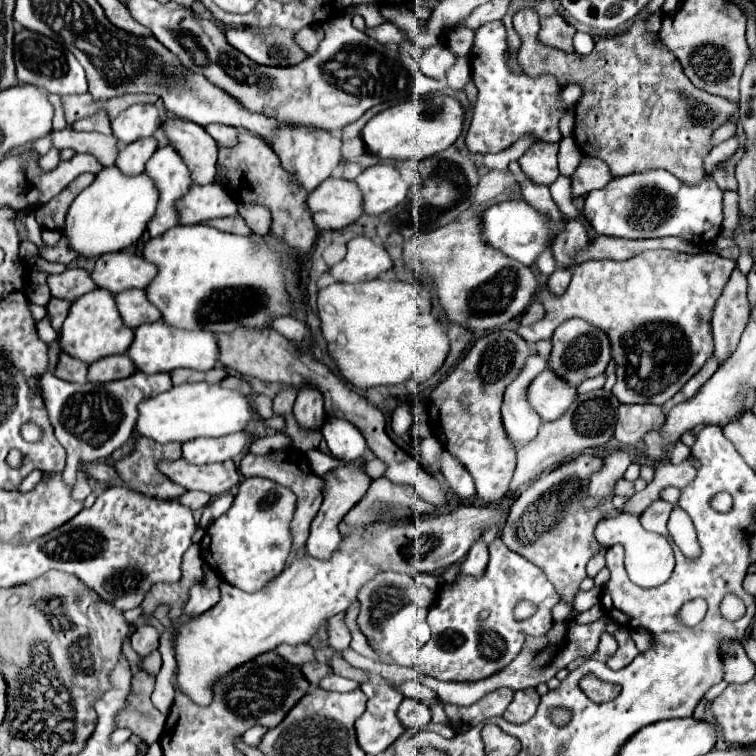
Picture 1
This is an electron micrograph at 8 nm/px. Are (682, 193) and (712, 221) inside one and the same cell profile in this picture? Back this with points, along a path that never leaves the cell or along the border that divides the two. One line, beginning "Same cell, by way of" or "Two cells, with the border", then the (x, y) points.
Same cell, by way of (713, 218)

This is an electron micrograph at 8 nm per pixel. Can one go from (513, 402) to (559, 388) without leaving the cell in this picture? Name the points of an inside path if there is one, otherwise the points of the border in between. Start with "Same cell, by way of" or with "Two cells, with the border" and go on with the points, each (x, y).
Two cells, with the border (544, 422), (542, 417), (530, 406), (528, 392), (534, 378), (537, 378), (549, 367)

